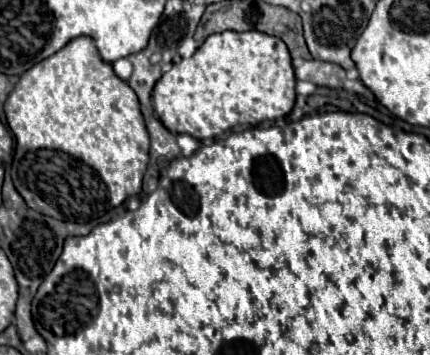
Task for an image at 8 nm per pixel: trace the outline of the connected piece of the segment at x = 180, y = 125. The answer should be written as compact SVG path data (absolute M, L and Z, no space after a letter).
M222 31L210 35L192 57L180 59L152 91L154 111L172 133L214 139L236 125L258 125L292 111L296 77L282 39L260 31Z

